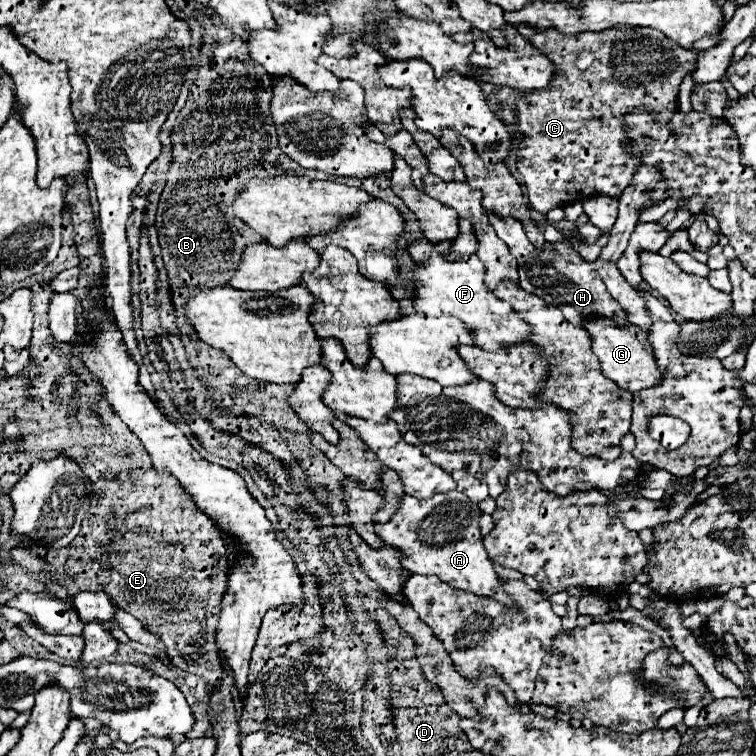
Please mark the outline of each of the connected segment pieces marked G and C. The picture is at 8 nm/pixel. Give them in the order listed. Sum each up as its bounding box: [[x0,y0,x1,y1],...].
[[584,320,662,394],[516,24,698,214]]

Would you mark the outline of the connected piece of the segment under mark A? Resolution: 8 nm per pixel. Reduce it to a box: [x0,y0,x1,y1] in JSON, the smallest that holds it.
[376,490,518,608]

